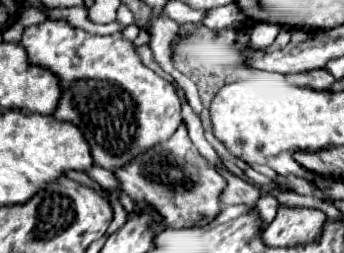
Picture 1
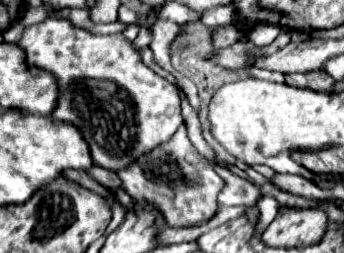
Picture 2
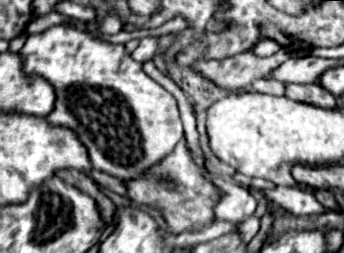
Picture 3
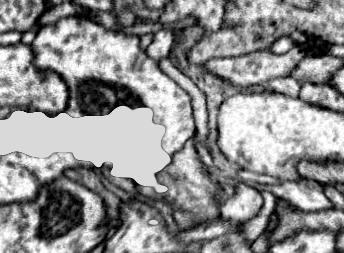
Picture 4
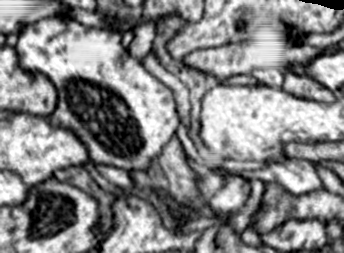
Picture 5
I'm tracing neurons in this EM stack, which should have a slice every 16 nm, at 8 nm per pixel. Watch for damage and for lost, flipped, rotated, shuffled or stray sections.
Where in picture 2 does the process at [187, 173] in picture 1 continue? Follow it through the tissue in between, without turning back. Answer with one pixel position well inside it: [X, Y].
[175, 177]

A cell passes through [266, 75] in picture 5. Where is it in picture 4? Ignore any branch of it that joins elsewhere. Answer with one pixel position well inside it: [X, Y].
[289, 86]

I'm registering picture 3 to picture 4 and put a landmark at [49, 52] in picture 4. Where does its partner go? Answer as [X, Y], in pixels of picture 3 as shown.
[36, 59]

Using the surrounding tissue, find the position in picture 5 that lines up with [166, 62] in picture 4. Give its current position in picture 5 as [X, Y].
[148, 58]

